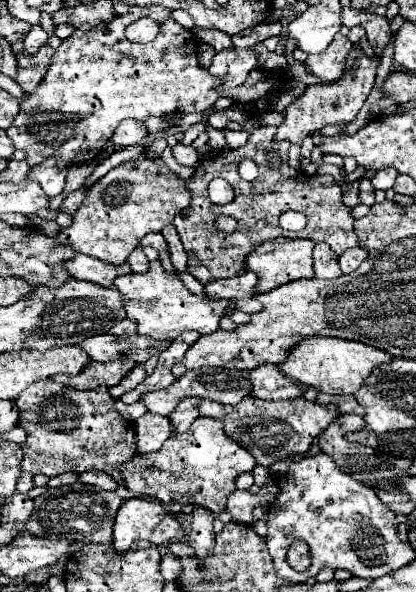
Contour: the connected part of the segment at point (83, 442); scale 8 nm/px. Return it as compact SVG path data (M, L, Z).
M55 380L47 382L35 382L29 386L17 400L17 406L21 406L21 422L27 430L27 442L21 446L25 452L21 468L31 474L47 474L47 476L59 476L63 472L89 472L89 470L103 470L109 476L113 476L119 484L125 480L121 478L119 466L133 460L137 454L135 448L135 430L133 422L125 420L113 406L113 398L107 388L97 388L97 390L75 390L63 384L57 384Z

